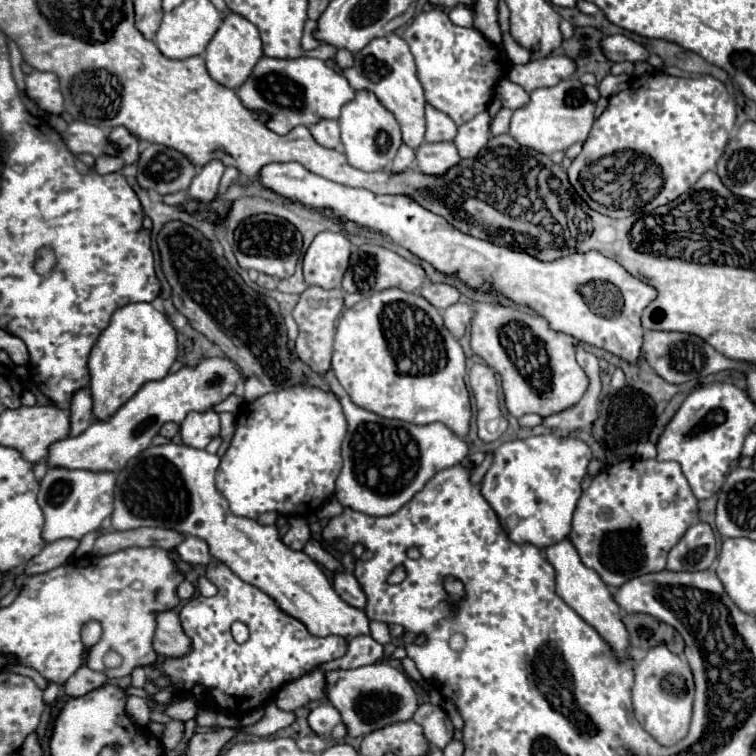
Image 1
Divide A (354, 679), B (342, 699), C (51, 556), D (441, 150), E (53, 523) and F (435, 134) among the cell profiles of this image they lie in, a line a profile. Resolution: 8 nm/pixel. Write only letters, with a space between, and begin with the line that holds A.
A B
C
D
E
F

